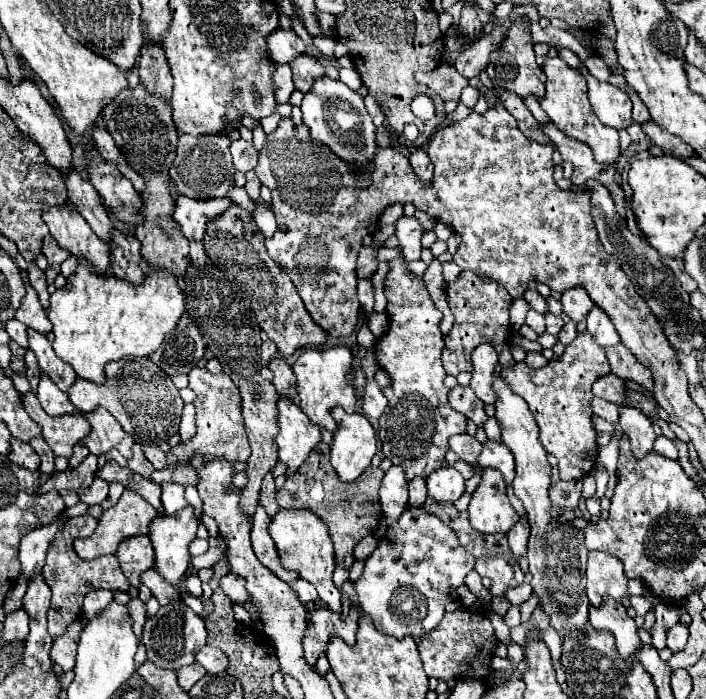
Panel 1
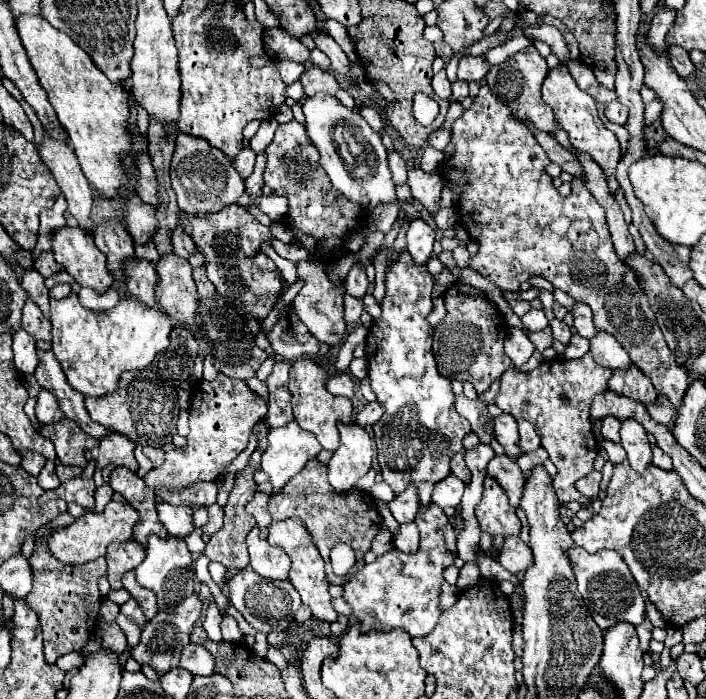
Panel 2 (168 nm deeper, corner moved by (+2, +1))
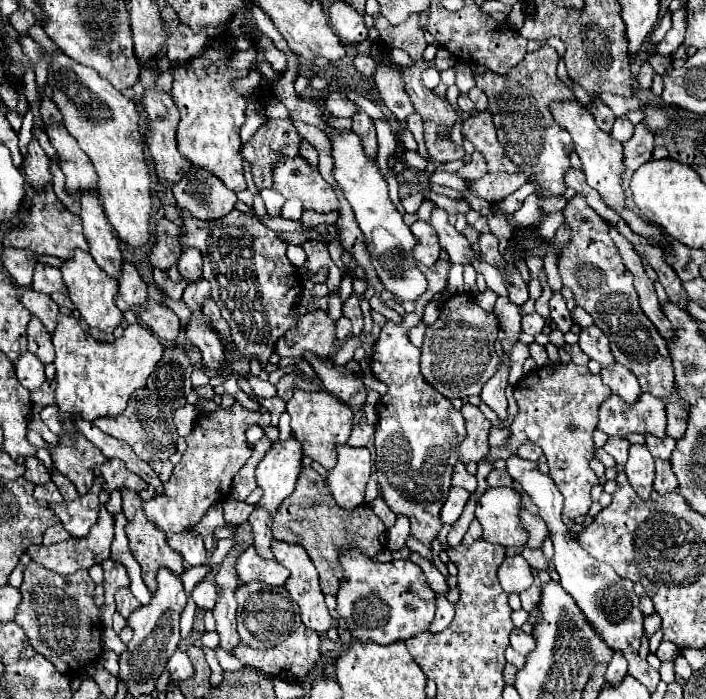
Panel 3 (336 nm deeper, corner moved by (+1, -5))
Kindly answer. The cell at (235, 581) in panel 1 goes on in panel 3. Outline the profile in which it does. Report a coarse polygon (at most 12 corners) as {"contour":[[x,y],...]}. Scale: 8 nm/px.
{"contour":[[284,586],[236,590],[238,634],[274,648],[302,624]]}

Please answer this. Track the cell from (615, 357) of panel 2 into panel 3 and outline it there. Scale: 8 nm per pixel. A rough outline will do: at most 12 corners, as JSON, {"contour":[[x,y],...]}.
{"contour":[[618,362],[602,368],[604,384],[628,404],[642,394],[636,376]]}

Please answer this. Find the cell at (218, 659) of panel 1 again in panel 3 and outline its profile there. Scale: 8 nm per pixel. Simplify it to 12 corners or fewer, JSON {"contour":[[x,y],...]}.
{"contour":[[182,650],[168,660],[168,670],[176,682],[194,674],[192,660]]}

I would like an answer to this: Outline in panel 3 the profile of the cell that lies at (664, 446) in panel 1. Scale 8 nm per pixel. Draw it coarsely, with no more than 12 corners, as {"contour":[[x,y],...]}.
{"contour":[[656,458],[654,488],[660,494],[678,488],[668,460]]}

